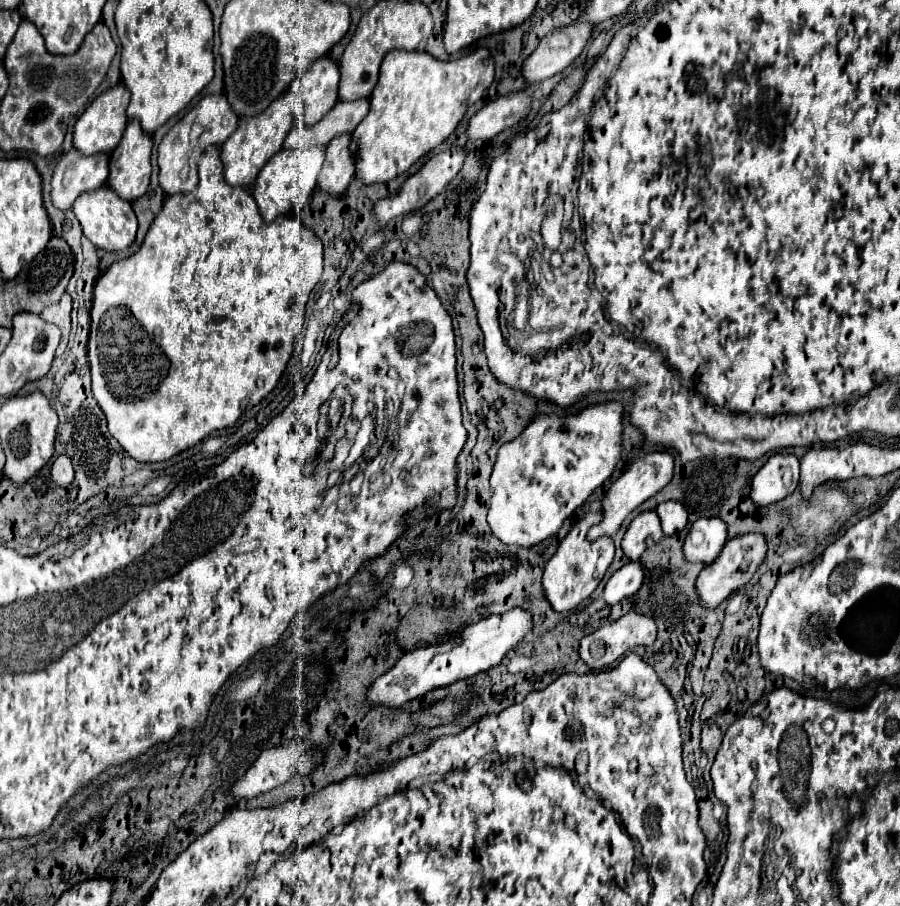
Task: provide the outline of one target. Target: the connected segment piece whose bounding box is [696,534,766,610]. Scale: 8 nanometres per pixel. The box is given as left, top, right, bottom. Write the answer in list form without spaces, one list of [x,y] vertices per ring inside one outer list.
[[[746,534],[746,536],[728,540],[722,548],[720,558],[714,564],[706,566],[696,580],[696,594],[698,594],[700,606],[706,610],[712,610],[712,608],[720,606],[730,594],[744,588],[746,582],[756,572],[756,568],[760,566],[760,562],[764,560],[764,554],[766,554],[766,542],[764,542],[762,534]]]

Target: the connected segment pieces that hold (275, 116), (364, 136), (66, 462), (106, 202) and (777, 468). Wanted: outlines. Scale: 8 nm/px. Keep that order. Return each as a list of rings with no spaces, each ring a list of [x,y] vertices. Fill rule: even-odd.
[[[286,92],[286,94],[281,94],[276,98],[264,112],[260,112],[260,114],[256,114],[252,118],[242,118],[240,120],[238,130],[220,146],[220,158],[222,158],[222,164],[224,164],[224,178],[226,178],[228,184],[250,188],[254,184],[258,172],[262,170],[262,166],[280,148],[284,150],[286,132],[292,130],[296,124],[308,126],[306,124],[306,108],[304,108],[302,94],[300,94],[300,98],[300,101],[295,101],[294,94],[292,92]],[[290,126],[292,126],[291,129]]]
[[[476,48],[468,56],[442,62],[428,52],[392,50],[384,56],[380,66],[380,80],[370,96],[370,112],[352,132],[350,150],[356,158],[356,178],[362,184],[380,184],[404,174],[414,162],[418,162],[432,148],[440,146],[458,126],[468,106],[484,98],[486,90],[494,82],[494,60],[486,48]]]
[[[62,454],[54,460],[52,468],[50,468],[50,478],[56,486],[62,486],[62,488],[68,488],[74,480],[74,470],[72,470],[72,460]]]
[[[102,186],[98,190],[92,192],[84,192],[72,206],[72,212],[76,214],[84,236],[100,250],[124,250],[128,248],[134,238],[136,238],[136,230],[138,230],[138,222],[134,216],[134,210],[130,206],[130,202],[122,200],[114,190],[110,190],[108,186]]]
[[[774,454],[756,472],[750,482],[750,500],[754,506],[766,508],[790,496],[798,484],[798,458],[792,454]]]

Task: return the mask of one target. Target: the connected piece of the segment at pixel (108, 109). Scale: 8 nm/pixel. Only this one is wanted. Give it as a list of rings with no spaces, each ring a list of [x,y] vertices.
[[[116,84],[114,88],[100,94],[86,108],[86,112],[78,118],[78,122],[74,126],[74,148],[82,150],[82,154],[86,154],[86,156],[96,154],[96,152],[110,154],[120,144],[122,134],[126,130],[126,124],[128,124],[126,108],[128,108],[128,90],[122,84]]]

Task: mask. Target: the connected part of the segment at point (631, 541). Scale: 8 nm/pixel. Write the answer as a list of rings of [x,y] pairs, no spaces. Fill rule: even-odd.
[[[654,510],[650,512],[642,512],[638,514],[632,524],[628,526],[624,538],[622,538],[622,552],[630,562],[636,562],[642,552],[650,546],[656,544],[662,538],[662,530],[660,530],[660,520],[656,516]]]

